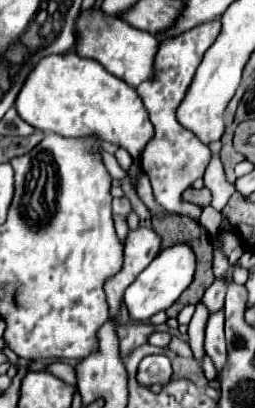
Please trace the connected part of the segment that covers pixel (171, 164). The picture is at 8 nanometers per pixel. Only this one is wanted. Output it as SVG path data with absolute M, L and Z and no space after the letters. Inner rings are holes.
M208 21L174 39L166 39L158 49L158 57L154 57L154 81L144 81L136 89L154 125L154 137L152 141L146 143L142 157L140 157L140 169L148 175L154 197L162 207L166 207L168 211L182 213L192 219L200 217L202 207L184 203L182 193L184 189L192 185L192 181L204 175L204 169L210 163L212 153L204 143L198 141L198 137L190 129L178 123L176 111L188 93L188 87L204 57L204 51L216 41L218 33L220 33L220 21Z

